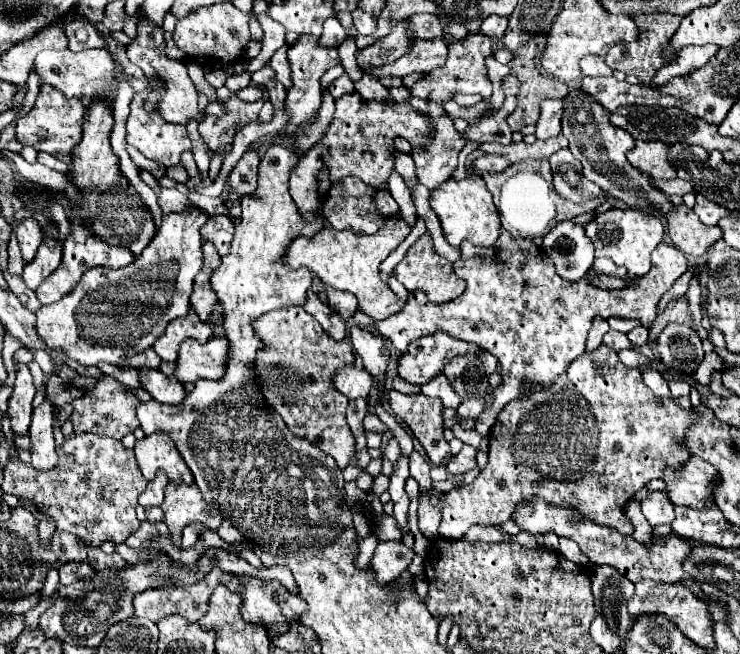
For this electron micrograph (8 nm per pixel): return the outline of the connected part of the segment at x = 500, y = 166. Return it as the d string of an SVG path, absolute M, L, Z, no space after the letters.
M489 153L489 155L479 157L473 165L475 165L475 171L479 175L483 175L485 171L503 171L503 169L507 169L509 167L509 159L507 159L507 155Z

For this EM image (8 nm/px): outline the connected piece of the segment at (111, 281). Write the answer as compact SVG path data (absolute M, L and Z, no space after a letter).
M191 207L181 213L163 215L163 223L153 241L127 267L117 271L107 267L89 269L75 289L57 303L43 305L37 315L37 333L53 349L63 349L81 365L101 361L123 365L127 359L149 349L169 321L187 315L193 279L203 267L201 225L209 213Z

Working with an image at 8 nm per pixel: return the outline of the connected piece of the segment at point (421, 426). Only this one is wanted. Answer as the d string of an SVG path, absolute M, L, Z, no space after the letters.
M395 389L389 391L389 405L393 409L393 413L397 417L401 417L409 429L413 431L413 435L421 441L427 457L439 465L439 463L445 463L445 459L449 457L449 443L443 439L443 417L441 417L441 411L443 411L443 403L439 399L429 399L429 397L423 397L421 393L413 393L413 395L407 395L407 393L399 393Z

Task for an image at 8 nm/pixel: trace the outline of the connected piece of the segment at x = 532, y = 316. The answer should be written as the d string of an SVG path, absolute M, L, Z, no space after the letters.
M501 231L495 247L499 253L491 261L455 261L457 277L465 279L467 283L465 293L455 301L437 305L427 301L423 291L415 291L409 295L401 311L383 321L375 321L375 331L403 353L411 341L443 331L461 341L481 345L499 359L503 385L495 391L491 409L485 409L477 417L475 425L483 437L493 427L497 413L523 393L523 377L531 377L543 385L549 385L569 367L573 359L585 353L585 337L595 317L625 317L649 327L655 319L655 309L661 295L687 271L685 255L673 245L661 243L653 253L653 265L647 275L623 289L599 289L587 275L575 283L557 275L551 259L529 239L517 241L511 239L507 231Z

